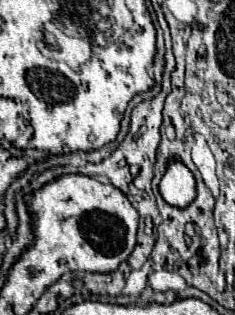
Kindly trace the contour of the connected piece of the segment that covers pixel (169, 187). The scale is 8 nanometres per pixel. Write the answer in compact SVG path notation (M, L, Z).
M180 162L168 164L168 170L160 182L160 192L168 204L178 208L188 206L196 198L196 182L192 172Z

